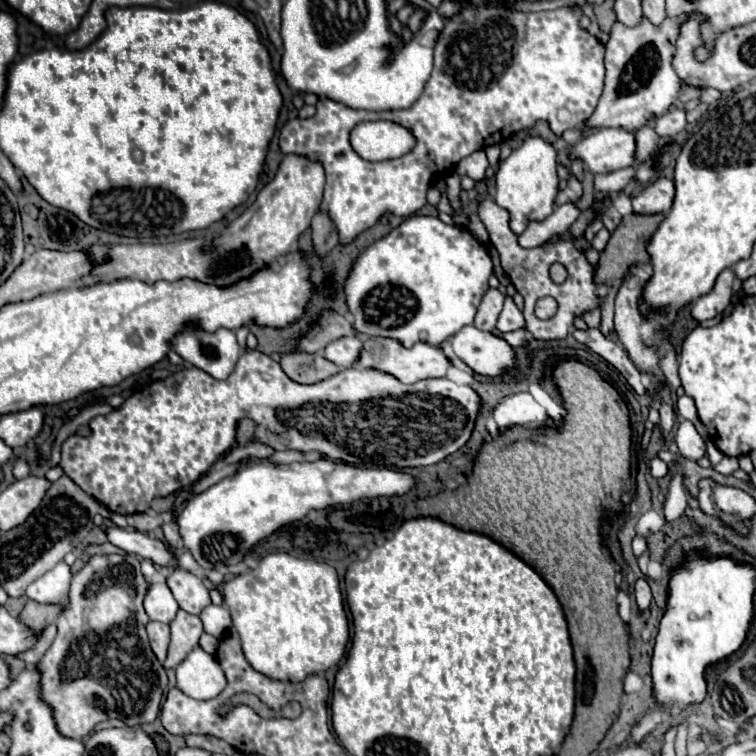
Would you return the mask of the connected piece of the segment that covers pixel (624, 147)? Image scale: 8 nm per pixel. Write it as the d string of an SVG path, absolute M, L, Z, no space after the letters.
M600 128L594 134L580 138L574 152L582 156L584 166L592 174L608 174L628 168L636 162L636 132L626 128Z

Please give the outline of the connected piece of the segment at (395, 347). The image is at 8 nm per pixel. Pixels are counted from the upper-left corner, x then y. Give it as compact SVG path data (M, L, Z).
M366 338L364 348L362 348L362 356L358 360L358 366L380 368L382 372L388 372L388 374L396 376L404 384L414 384L418 380L446 376L452 362L440 346L432 346L432 344L426 344L426 342L416 342L412 348L404 348L402 342L398 342L394 338Z

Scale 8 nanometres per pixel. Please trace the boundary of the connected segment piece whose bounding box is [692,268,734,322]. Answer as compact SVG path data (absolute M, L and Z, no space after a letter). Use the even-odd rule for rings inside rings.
M730 268L720 272L714 288L692 304L692 318L696 322L704 322L722 314L722 310L730 304L732 298L732 282L734 282L734 272Z

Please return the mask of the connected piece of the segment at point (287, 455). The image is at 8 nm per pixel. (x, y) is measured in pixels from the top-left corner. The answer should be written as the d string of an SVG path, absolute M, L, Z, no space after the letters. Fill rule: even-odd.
M282 450L282 452L272 454L268 460L270 462L280 462L280 464L290 464L290 462L296 462L298 458L302 458L302 454L296 452L296 450Z

